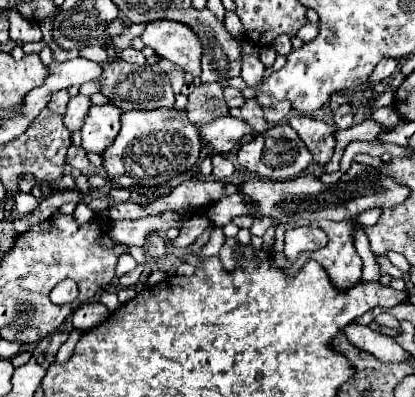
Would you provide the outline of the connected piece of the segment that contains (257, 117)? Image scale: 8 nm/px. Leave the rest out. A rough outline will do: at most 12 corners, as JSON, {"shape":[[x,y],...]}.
{"shape":[[248,100],[240,108],[232,108],[234,118],[252,126],[254,134],[274,128],[264,118],[258,100]]}

